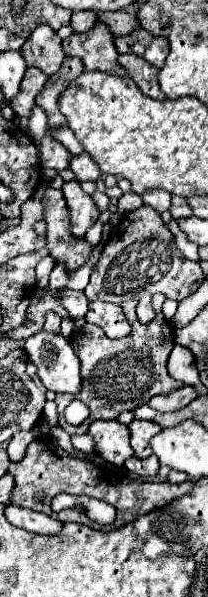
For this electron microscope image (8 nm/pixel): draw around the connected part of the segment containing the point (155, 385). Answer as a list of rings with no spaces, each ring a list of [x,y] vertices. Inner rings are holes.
[[[155,294],[153,296],[153,308],[155,308],[155,320],[151,324],[141,324],[137,320],[135,314],[135,306],[137,300],[129,300],[127,304],[123,304],[123,312],[127,316],[127,320],[133,326],[133,332],[125,338],[119,340],[111,340],[103,334],[103,330],[95,324],[85,324],[73,338],[71,338],[71,346],[77,354],[77,358],[81,360],[81,392],[77,392],[75,396],[65,396],[65,394],[57,394],[55,402],[57,402],[57,414],[59,414],[59,426],[67,432],[67,434],[85,434],[89,424],[93,420],[115,420],[121,412],[125,410],[135,410],[137,406],[147,404],[153,396],[157,394],[167,394],[171,390],[181,388],[183,384],[179,384],[179,380],[171,378],[167,372],[167,358],[169,352],[173,348],[173,328],[171,324],[165,320],[161,306],[165,302],[163,294]],[[65,398],[69,400],[81,400],[89,406],[89,418],[81,424],[81,426],[71,426],[63,420],[63,410],[65,410]]]

